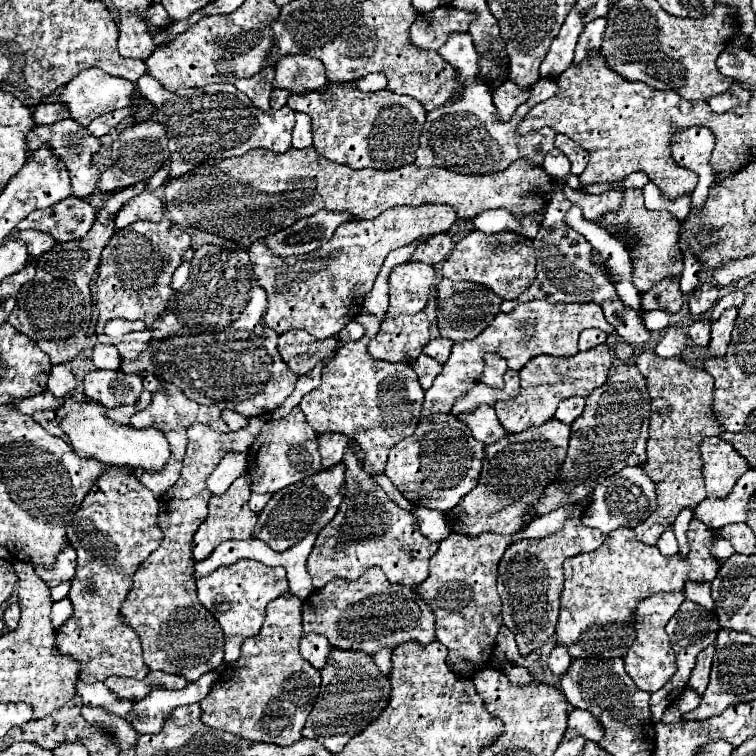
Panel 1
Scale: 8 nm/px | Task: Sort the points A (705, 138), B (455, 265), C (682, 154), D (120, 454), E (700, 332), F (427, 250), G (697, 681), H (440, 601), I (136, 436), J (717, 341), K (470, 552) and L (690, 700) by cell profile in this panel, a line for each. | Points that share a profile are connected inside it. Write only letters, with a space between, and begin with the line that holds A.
A C
B
D I
E
F
G
H K
J
L

